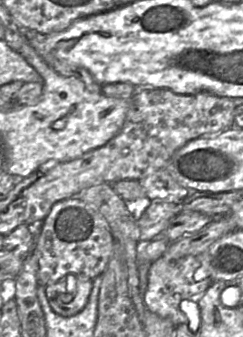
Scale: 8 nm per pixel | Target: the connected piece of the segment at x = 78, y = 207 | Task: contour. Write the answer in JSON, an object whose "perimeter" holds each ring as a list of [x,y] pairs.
{"perimeter":[[[74,196],[55,203],[39,225],[38,284],[48,286],[68,274],[95,279],[102,275],[115,251],[115,240],[106,219],[94,206]]]}

